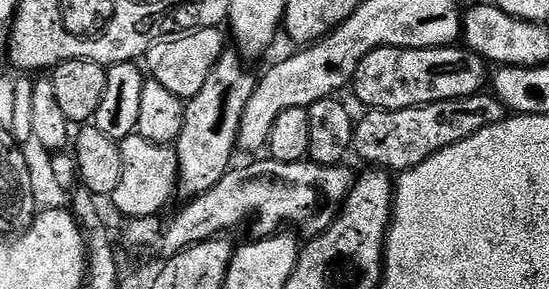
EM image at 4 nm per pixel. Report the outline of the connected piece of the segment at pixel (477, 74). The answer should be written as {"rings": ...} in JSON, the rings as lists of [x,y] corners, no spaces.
{"rings":[[[460,44],[409,50],[379,46],[358,64],[350,90],[351,93],[356,93],[357,100],[368,110],[405,110],[411,106],[429,106],[435,102],[449,102],[455,98],[468,98],[472,94],[479,94],[485,89],[489,78],[489,63]]]}

